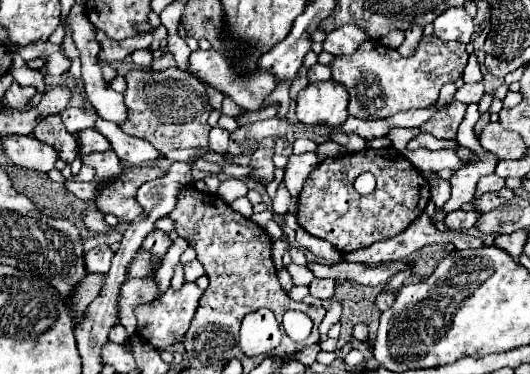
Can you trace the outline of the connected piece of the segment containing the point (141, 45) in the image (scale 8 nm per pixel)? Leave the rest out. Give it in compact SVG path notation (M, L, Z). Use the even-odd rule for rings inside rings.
M160 25L160 27L156 27L154 31L150 31L150 33L134 35L134 37L124 39L124 41L106 39L106 35L102 35L102 31L96 31L96 39L98 39L98 43L100 43L98 59L104 61L104 63L108 63L108 61L122 61L122 59L126 59L128 55L132 55L132 53L138 51L138 49L148 49L150 39L152 39L152 41L160 41L160 39L164 39L164 37L162 37L162 25Z

